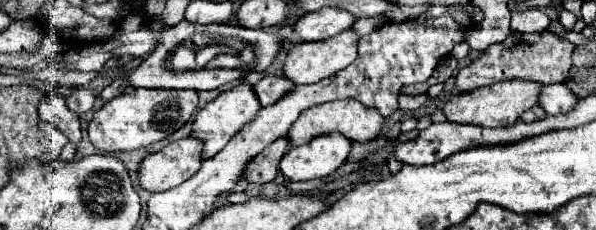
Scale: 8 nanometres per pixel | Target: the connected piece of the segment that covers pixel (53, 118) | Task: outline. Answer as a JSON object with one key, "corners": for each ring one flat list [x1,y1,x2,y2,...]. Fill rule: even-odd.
{"corners":[[50,94,40,104,40,118,48,124,56,126,66,134,68,140,82,140,82,130,78,122,78,114,70,112,64,104,64,96]]}

